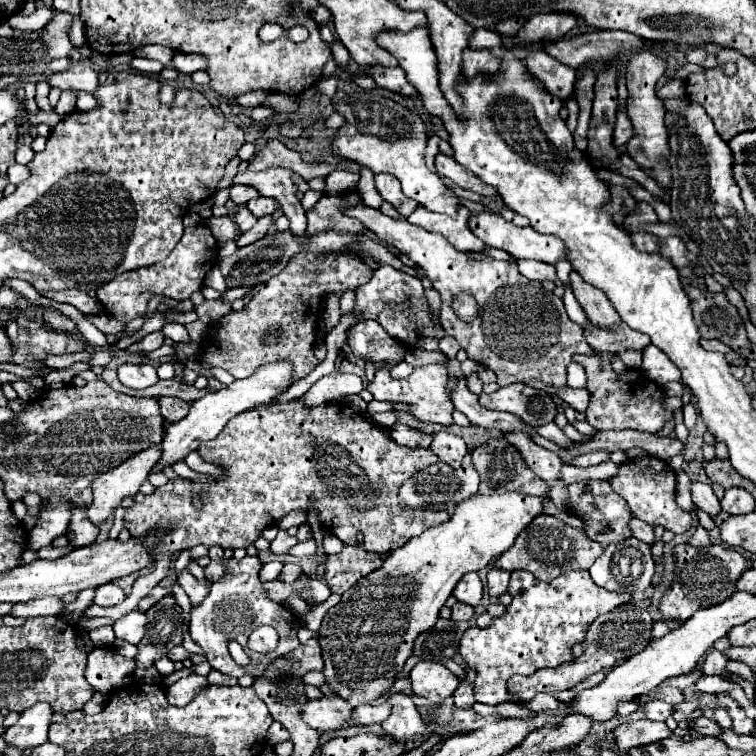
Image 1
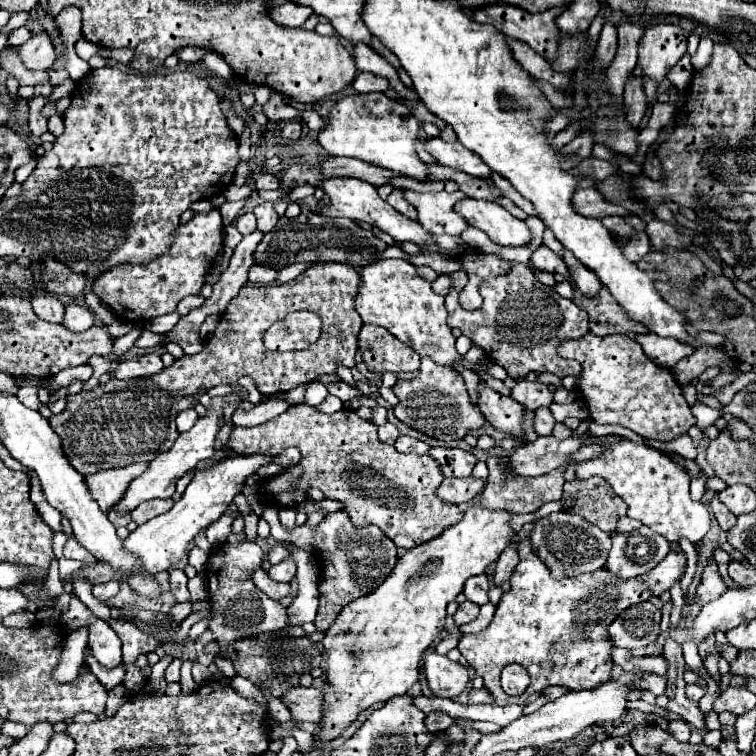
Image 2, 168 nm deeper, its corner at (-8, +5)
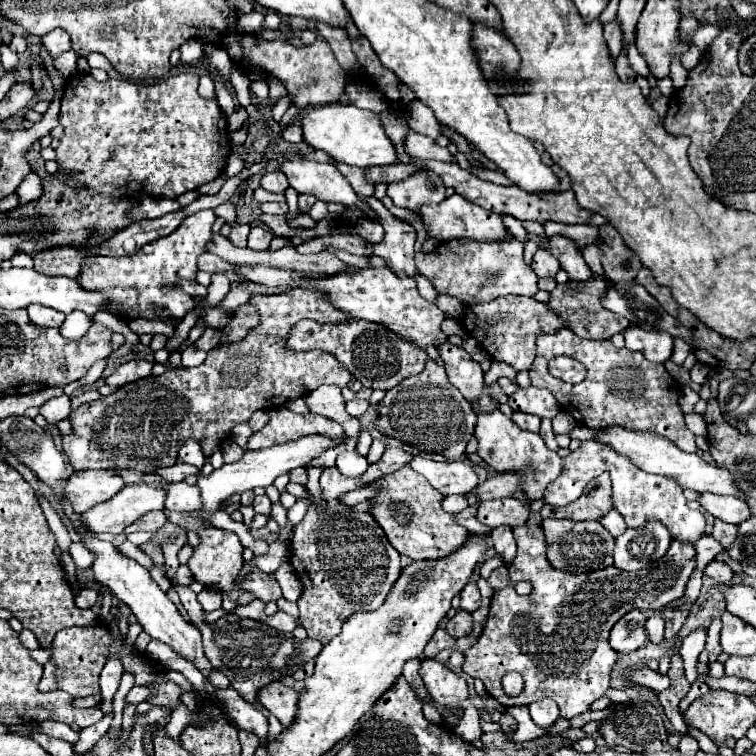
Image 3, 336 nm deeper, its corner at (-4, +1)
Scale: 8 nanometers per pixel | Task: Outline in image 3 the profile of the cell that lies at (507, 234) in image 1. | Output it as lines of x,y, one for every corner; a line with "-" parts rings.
456,193
448,199
444,199
440,205
422,207
420,217
426,225
428,235
436,237
440,241
472,239
472,241
482,241
482,243
498,243
498,241
506,241
510,237
510,231
502,223
502,215
490,213
490,211
466,201
462,195
456,195

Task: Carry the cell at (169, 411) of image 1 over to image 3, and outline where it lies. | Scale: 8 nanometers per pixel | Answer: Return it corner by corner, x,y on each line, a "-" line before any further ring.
194,439
182,441
182,447
180,447
180,451
178,451
178,459
184,461
184,463
202,467
202,465
204,465
204,453
202,453
202,449
198,447
198,441
194,441

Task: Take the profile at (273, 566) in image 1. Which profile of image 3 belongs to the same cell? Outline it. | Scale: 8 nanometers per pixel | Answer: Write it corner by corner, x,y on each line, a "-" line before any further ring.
284,559
278,567
278,571
274,573
280,589
282,589
282,595
288,599
288,601
296,601
302,593
302,585
298,581
298,575
294,573
294,567
290,565
288,559

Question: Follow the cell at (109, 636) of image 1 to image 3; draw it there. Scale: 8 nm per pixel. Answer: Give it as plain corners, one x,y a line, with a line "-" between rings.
72,541
68,551
70,551
70,557
72,557
74,563
76,563
76,571
78,571
78,573
90,569
90,565
92,565
92,561
94,561
94,555
92,555
80,541

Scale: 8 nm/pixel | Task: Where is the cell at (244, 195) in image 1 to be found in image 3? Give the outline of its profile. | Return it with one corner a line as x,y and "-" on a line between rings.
274,171
274,173
266,173
262,179
260,179
260,185
266,189
266,191
272,191
272,193
284,193
288,189
288,181
286,181
286,175
282,171

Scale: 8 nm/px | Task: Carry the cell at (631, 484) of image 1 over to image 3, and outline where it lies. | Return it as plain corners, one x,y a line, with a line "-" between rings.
596,439
582,441
582,445
564,457
564,471
558,481
552,481
544,491
544,501
550,505
568,505
582,495
582,489
588,485
588,479
594,479
602,473
608,473
612,479
612,497
614,509
624,517
628,527
642,527
646,521
660,521
672,535
672,539
686,545
694,545
706,531
706,521
702,511
692,511
682,493
682,487
666,477
650,475
638,469
628,457
614,453
614,449
600,445

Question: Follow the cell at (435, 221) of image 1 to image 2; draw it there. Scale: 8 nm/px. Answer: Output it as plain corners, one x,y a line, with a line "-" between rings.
404,189
404,199
416,207
418,223
434,235
442,235
442,233
460,235
468,227
466,221
462,221
462,217
458,213
454,213
456,201
464,199
462,191
418,193
418,191

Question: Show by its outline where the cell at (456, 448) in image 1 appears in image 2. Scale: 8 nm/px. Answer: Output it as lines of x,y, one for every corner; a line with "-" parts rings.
434,447
428,451
428,455
438,461
444,477
470,477
472,469
476,465
476,457
464,449
444,449

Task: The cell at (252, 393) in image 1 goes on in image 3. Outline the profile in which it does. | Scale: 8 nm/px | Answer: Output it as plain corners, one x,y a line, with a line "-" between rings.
126,485
110,501
104,501
86,513
82,521
94,533
122,533
132,521
148,511
164,509
166,489
162,485

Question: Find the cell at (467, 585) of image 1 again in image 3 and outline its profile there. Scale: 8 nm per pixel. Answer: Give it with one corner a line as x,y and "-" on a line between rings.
468,583
462,593
460,593
460,609
464,611
476,611
480,607
480,591
478,591
478,585
476,583

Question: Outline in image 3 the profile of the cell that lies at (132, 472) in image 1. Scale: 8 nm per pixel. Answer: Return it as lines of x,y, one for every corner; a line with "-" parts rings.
88,469
88,471
78,471
70,477
66,495
74,511
84,513
94,505
112,499
124,485
126,485
124,479
114,471

